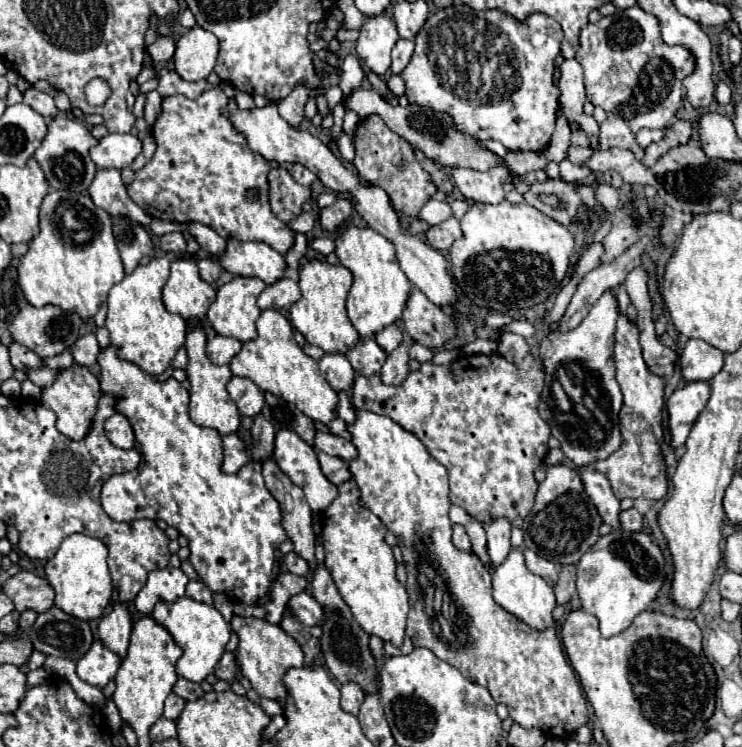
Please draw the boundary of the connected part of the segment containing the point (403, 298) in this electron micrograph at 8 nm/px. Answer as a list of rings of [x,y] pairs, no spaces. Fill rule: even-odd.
[[[349,223],[335,243],[337,243],[335,253],[341,265],[353,273],[353,285],[347,297],[349,319],[357,333],[361,335],[361,339],[371,339],[387,325],[401,319],[413,285],[399,267],[395,245],[377,231],[373,231],[371,227],[355,227]]]

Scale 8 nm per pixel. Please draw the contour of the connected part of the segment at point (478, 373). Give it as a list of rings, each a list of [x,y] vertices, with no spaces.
[[[491,353],[491,355],[463,355],[461,359],[455,359],[449,365],[423,363],[417,371],[411,371],[409,377],[401,385],[397,385],[397,387],[395,385],[385,385],[381,381],[379,373],[373,373],[369,377],[359,375],[355,379],[355,385],[353,385],[353,405],[357,409],[367,409],[367,411],[373,411],[373,413],[379,413],[379,415],[387,415],[393,421],[397,421],[403,429],[415,433],[423,441],[423,445],[429,449],[431,457],[447,469],[447,473],[449,473],[449,499],[451,499],[451,503],[463,507],[471,517],[475,517],[483,525],[487,525],[487,517],[491,517],[491,519],[505,517],[505,519],[513,521],[515,517],[527,517],[531,507],[533,507],[535,491],[537,491],[537,481],[533,477],[533,471],[535,471],[535,467],[539,467],[543,463],[543,459],[545,459],[545,455],[549,451],[547,441],[551,437],[551,431],[549,431],[547,423],[539,417],[539,411],[537,411],[537,405],[539,405],[539,399],[541,399],[541,389],[543,389],[543,377],[545,377],[543,367],[537,363],[537,359],[531,353],[521,363],[511,363],[511,361],[507,361],[499,353]]]

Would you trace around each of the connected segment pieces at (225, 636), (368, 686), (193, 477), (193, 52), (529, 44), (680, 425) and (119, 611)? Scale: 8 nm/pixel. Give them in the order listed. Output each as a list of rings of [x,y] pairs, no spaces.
[[[179,597],[173,603],[159,601],[153,609],[153,617],[159,623],[163,623],[163,627],[167,627],[167,631],[173,635],[175,643],[185,653],[185,655],[181,655],[181,659],[175,665],[177,675],[191,679],[195,683],[201,683],[209,673],[213,673],[215,663],[225,653],[225,645],[231,635],[229,623],[223,619],[223,615],[213,605],[205,605],[205,603],[193,601],[189,597]]]
[[[317,567],[317,571],[313,573],[313,579],[311,579],[311,587],[313,587],[315,601],[319,601],[319,605],[323,605],[323,613],[325,613],[323,623],[321,623],[323,637],[319,641],[321,641],[321,655],[323,655],[327,669],[339,683],[353,681],[363,689],[365,695],[379,693],[379,661],[373,657],[371,649],[369,649],[369,635],[359,627],[359,623],[355,623],[347,603],[343,603],[339,591],[325,567]]]
[[[111,343],[99,351],[97,365],[101,393],[115,397],[115,409],[129,419],[143,457],[135,471],[113,475],[103,483],[101,505],[105,513],[115,521],[135,521],[143,517],[153,521],[163,519],[167,525],[175,527],[183,537],[189,539],[189,561],[193,563],[199,579],[213,593],[225,593],[229,599],[249,605],[257,603],[267,595],[273,583],[275,549],[279,549],[279,545],[287,539],[281,525],[279,503],[275,503],[273,495],[265,487],[261,465],[249,461],[233,475],[219,471],[223,461],[221,437],[215,429],[199,427],[189,419],[189,393],[185,387],[181,387],[179,381],[175,381],[175,377],[157,381],[155,377],[143,373],[135,363],[121,359],[117,355],[117,347]]]
[[[195,25],[177,41],[177,49],[173,55],[175,71],[185,81],[207,79],[207,75],[215,67],[217,53],[219,53],[219,41],[215,39],[215,35]]]
[[[455,3],[447,9],[439,9],[437,13],[429,15],[429,19],[425,21],[425,25],[421,27],[421,31],[417,33],[415,39],[415,51],[411,55],[411,61],[407,63],[407,67],[403,69],[401,77],[405,79],[405,95],[409,99],[409,103],[417,103],[423,107],[431,107],[435,111],[443,111],[449,115],[455,115],[455,121],[459,123],[459,127],[463,127],[463,131],[467,131],[473,137],[479,139],[493,139],[503,143],[509,151],[543,151],[555,131],[555,113],[559,109],[559,87],[553,83],[553,71],[555,71],[555,57],[559,55],[559,45],[563,39],[563,31],[559,27],[559,23],[555,23],[555,19],[551,19],[549,15],[543,13],[535,13],[529,19],[525,19],[523,23],[511,19],[511,15],[501,13],[497,9],[491,11],[475,11],[465,3]]]
[[[705,381],[685,383],[677,389],[665,403],[669,413],[669,433],[671,433],[671,447],[679,449],[685,445],[685,439],[691,431],[691,423],[699,417],[699,411],[707,405],[711,389]]]
[[[117,591],[113,593],[113,609],[111,613],[105,613],[99,621],[99,639],[109,651],[117,653],[123,659],[127,655],[133,623],[127,607],[117,601]]]

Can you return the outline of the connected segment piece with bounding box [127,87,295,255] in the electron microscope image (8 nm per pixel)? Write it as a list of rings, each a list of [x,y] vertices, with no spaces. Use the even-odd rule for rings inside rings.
[[[219,87],[205,91],[197,99],[187,99],[183,95],[163,97],[163,105],[161,105],[163,111],[155,121],[155,125],[151,127],[151,135],[155,137],[157,151],[151,157],[151,161],[135,173],[133,183],[127,185],[127,193],[153,219],[175,221],[175,223],[199,221],[215,229],[221,237],[233,235],[239,241],[263,241],[281,255],[285,255],[293,245],[295,235],[281,219],[277,219],[271,213],[269,183],[267,183],[267,173],[271,171],[271,163],[247,147],[243,135],[239,135],[235,127],[229,123],[229,119],[223,115],[221,107],[225,105],[227,105],[227,97]],[[251,187],[259,189],[259,199],[255,201],[249,201],[243,195],[243,191]]]

